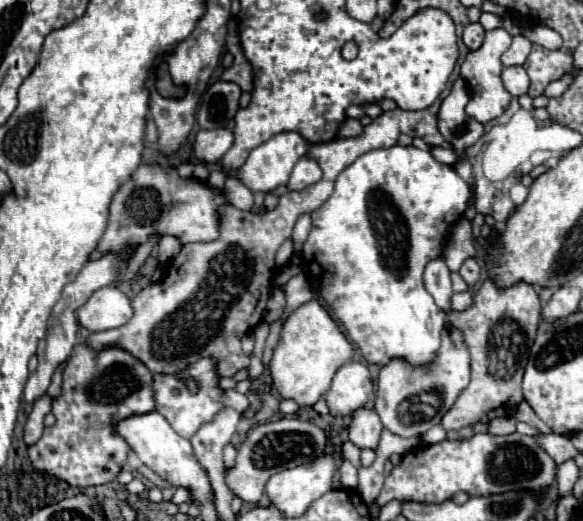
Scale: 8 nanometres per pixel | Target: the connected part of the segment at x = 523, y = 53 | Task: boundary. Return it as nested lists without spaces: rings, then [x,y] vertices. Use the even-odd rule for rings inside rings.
[[[517,34],[513,36],[513,44],[509,46],[509,50],[503,54],[503,64],[505,66],[517,66],[517,64],[523,64],[531,52],[531,46],[533,42],[523,36],[523,34]]]

